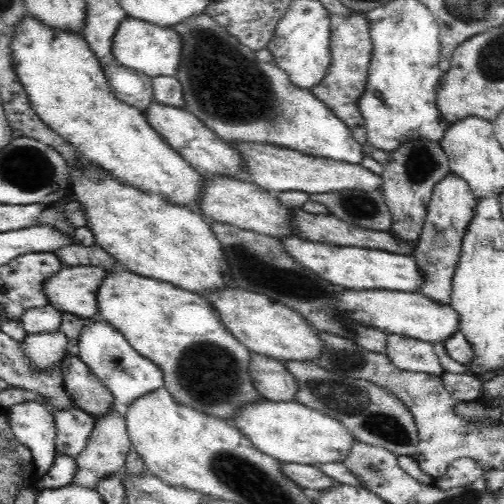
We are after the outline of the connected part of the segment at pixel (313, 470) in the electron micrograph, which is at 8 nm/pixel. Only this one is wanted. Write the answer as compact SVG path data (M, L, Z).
M281 463L282 473L288 480L294 481L299 487L312 488L312 490L326 490L341 484L338 480L327 476L318 466L308 464Z

